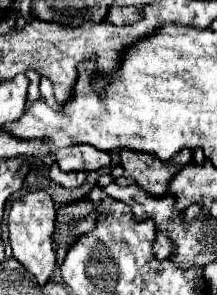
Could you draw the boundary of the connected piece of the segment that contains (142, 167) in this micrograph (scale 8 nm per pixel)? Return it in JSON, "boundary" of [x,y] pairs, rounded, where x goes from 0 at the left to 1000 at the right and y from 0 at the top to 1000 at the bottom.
{"boundary":[[[843,502],[788,549],[742,549],[705,522],[641,522],[613,508],[567,508],[558,515],[558,563],[567,563],[567,597],[604,603],[650,631],[668,651],[687,651],[714,671],[742,671],[770,658],[770,617],[889,536],[889,515],[871,502]]]}

